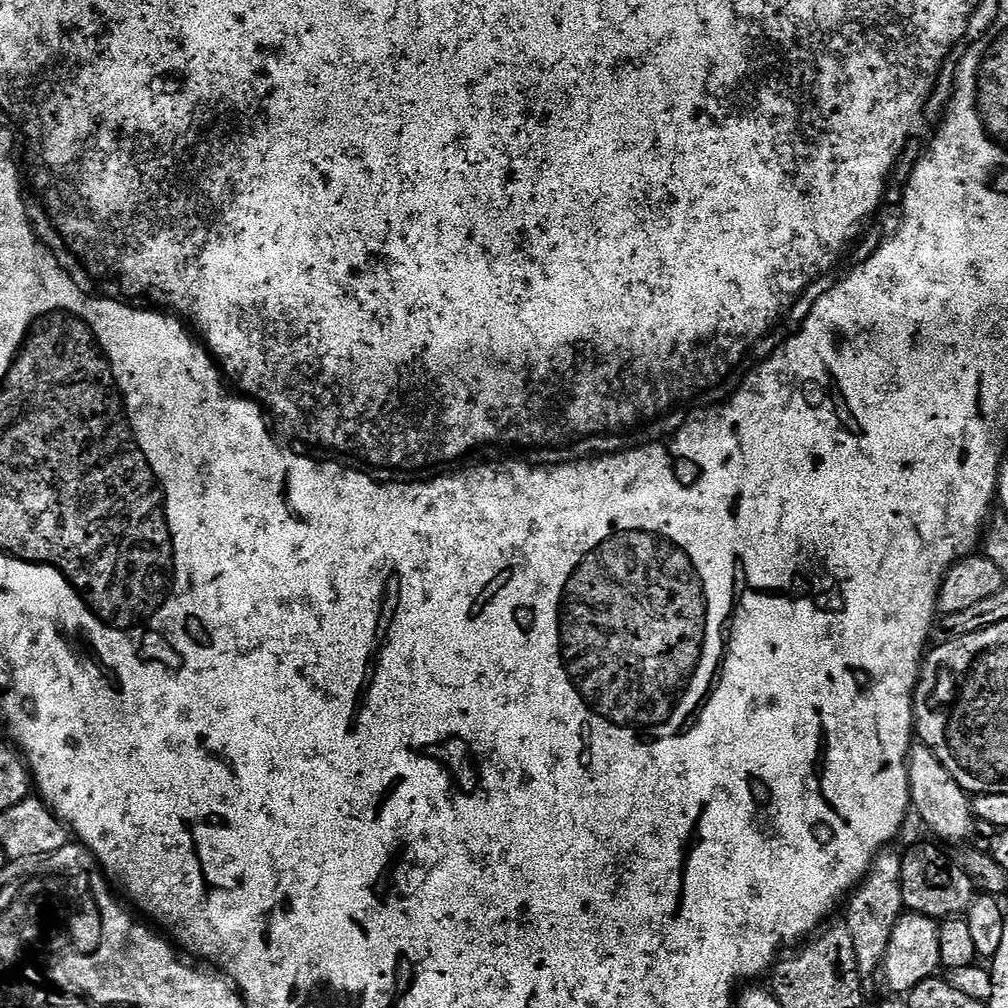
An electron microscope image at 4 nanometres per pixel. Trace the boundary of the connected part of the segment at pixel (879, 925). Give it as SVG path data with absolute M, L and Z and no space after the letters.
M893 850L879 853L871 870L853 889L849 897L846 923L854 941L861 977L868 978L883 965L885 952L890 944L894 926L904 914L904 899L901 888L901 855Z

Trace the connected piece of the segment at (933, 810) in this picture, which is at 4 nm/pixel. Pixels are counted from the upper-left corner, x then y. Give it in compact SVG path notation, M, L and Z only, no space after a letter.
M923 746L913 747L908 753L908 784L912 788L911 807L920 815L920 820L937 836L935 839L949 840L952 846L963 845L972 835L974 817L969 793L938 762L931 750Z

